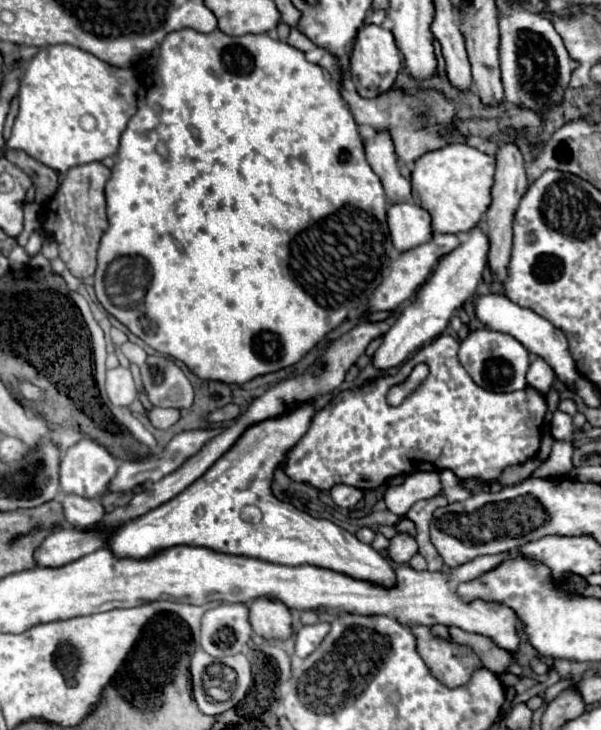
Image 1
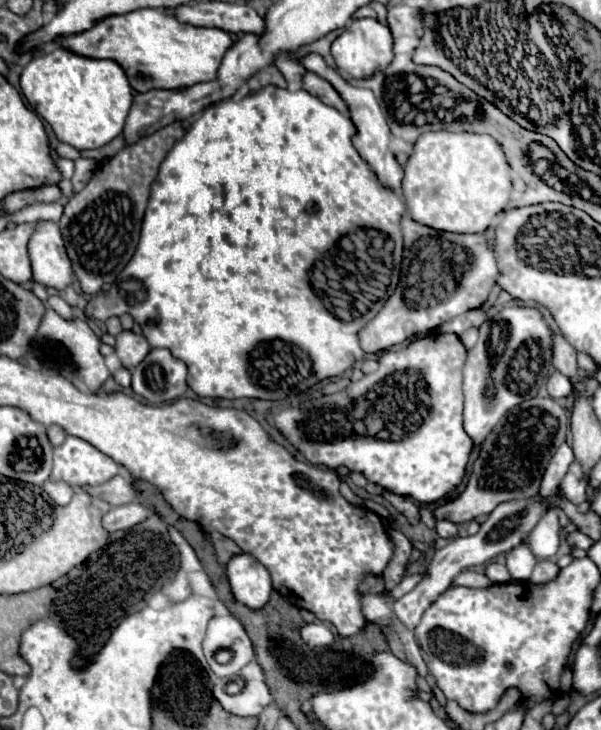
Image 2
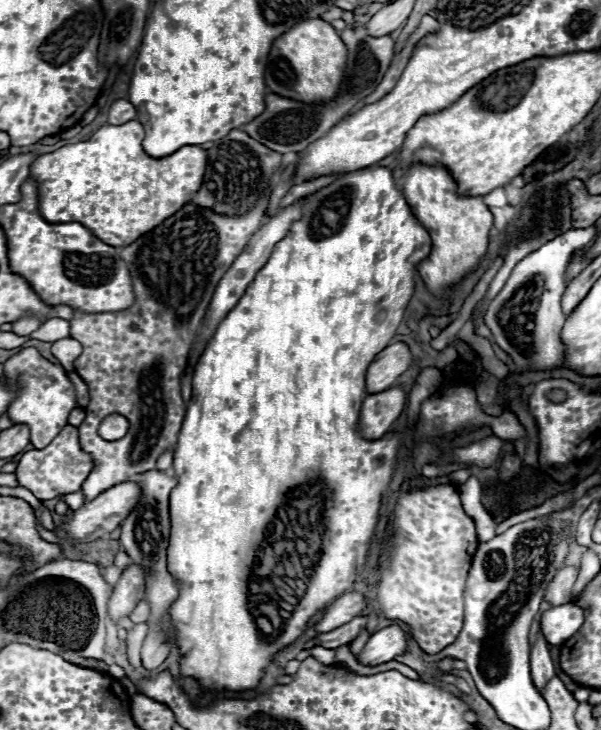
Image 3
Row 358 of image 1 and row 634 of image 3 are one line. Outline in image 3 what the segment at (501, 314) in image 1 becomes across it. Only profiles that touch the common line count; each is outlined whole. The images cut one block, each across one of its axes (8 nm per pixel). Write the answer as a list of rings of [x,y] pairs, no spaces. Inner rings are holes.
[[[568,602],[566,606],[552,606],[550,610],[546,610],[540,620],[540,630],[548,644],[556,646],[574,636],[580,630],[582,622],[584,610],[578,604]]]

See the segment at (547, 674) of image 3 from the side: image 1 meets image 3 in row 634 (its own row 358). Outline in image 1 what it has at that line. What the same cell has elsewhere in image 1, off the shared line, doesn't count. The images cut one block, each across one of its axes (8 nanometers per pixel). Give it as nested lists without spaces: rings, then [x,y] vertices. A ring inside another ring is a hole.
[[[536,358],[528,370],[528,384],[538,388],[542,394],[546,394],[552,382],[554,382],[554,370],[542,358]]]

